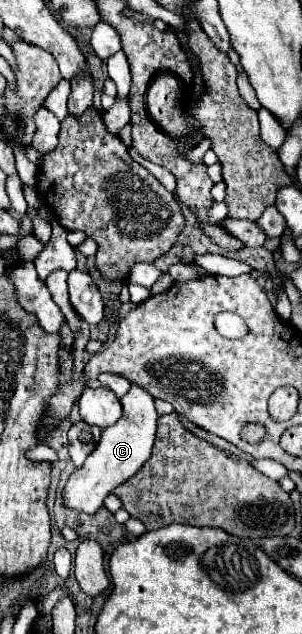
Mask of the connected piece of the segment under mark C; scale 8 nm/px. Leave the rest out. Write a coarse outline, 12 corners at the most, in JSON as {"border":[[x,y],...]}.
{"border":[[131,385],[123,417],[65,483],[63,505],[97,513],[149,459],[153,397]]}

